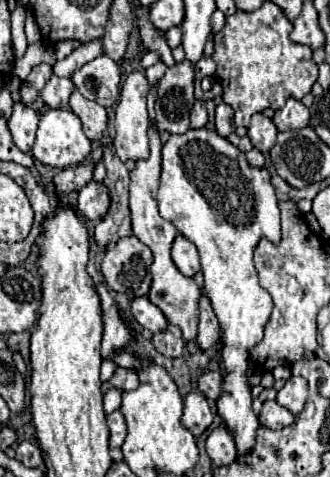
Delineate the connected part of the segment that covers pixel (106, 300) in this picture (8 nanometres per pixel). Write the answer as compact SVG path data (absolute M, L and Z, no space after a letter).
M98 283L96 285L96 293L100 297L100 303L102 303L102 311L104 311L104 337L102 337L102 357L104 359L110 359L112 357L112 349L124 349L130 341L132 341L132 335L126 327L126 323L120 319L118 315L118 309L114 307L114 299L112 295L108 293L106 285L104 283Z

